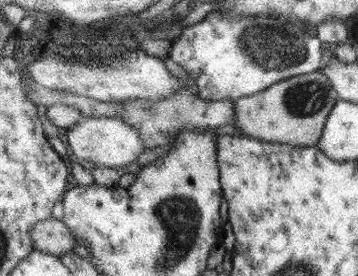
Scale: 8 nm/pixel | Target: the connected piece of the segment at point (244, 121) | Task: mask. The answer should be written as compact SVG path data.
M317 70L275 82L260 93L235 98L233 125L252 139L300 147L315 146L321 138L327 116L339 99L327 76Z

